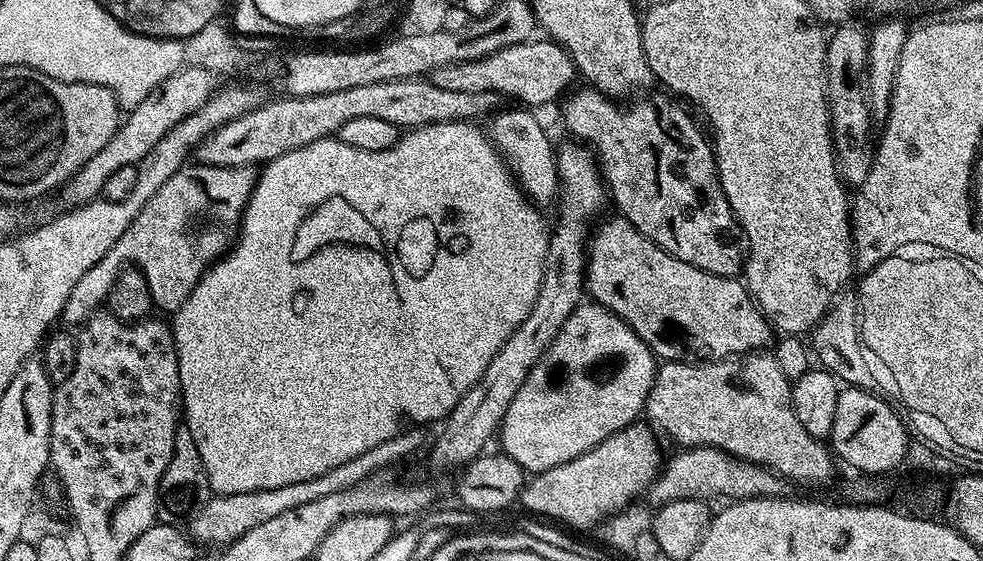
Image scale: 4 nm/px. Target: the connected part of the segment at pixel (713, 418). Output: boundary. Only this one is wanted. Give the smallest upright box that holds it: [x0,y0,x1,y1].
[646,350,837,484]

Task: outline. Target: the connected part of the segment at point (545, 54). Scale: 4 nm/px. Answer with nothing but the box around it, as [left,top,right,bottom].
[430,38,577,106]

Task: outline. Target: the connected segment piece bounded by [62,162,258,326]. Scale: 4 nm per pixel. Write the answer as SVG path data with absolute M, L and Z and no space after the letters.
M192 162L179 168L160 187L158 194L154 194L154 198L150 198L150 202L142 206L138 218L130 222L130 230L126 230L126 234L122 234L118 242L114 242L106 258L90 266L90 270L86 270L82 278L78 278L78 286L74 286L74 290L70 290L70 298L66 298L63 323L83 325L84 321L101 307L102 298L107 297L112 283L116 280L117 270L125 266L135 266L144 273L146 282L150 286L153 305L159 311L161 308L162 311L168 312L167 314L175 314L182 306L182 302L186 302L190 290L198 286L204 273L233 247L244 219L244 207L248 205L248 199L256 189L257 179L257 173L251 167L227 168Z

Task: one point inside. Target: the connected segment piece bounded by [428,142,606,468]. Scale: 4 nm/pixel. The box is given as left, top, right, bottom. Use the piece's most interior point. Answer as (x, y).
(476, 420)

